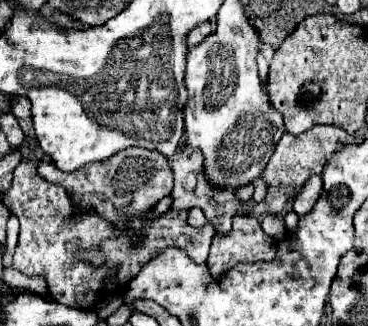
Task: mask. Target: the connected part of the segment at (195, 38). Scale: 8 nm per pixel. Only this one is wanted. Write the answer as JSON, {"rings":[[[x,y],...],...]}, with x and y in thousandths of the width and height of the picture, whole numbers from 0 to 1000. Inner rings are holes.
{"rings":[[[552,67],[552,74],[530,80],[530,86],[508,104],[508,147],[514,147],[514,153],[530,147],[530,135],[552,129],[552,117],[557,117],[568,98],[573,98],[573,67]]]}

